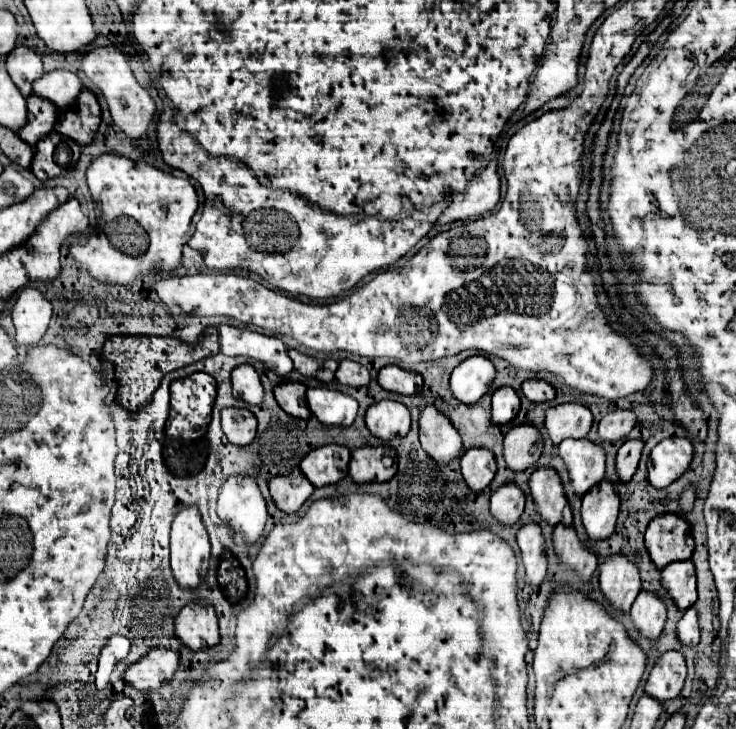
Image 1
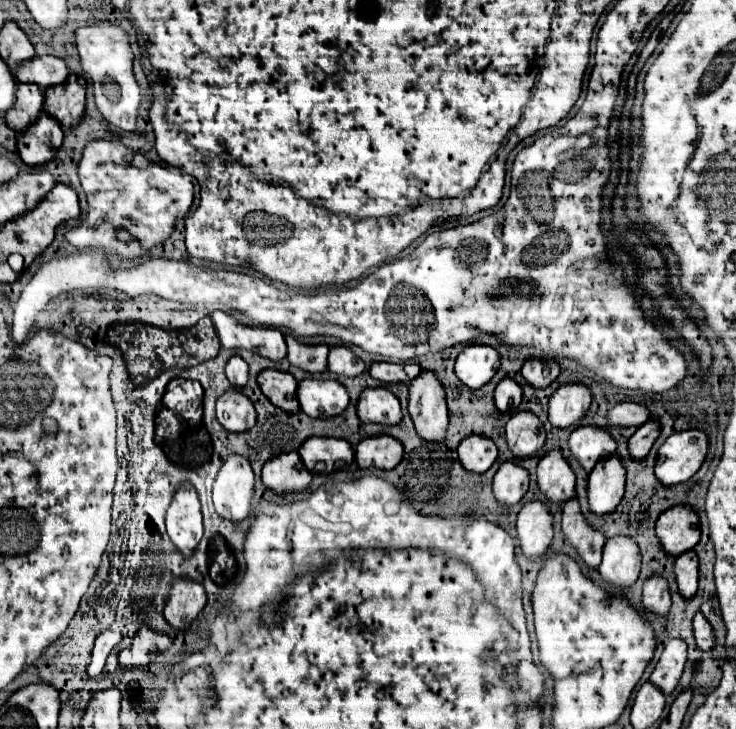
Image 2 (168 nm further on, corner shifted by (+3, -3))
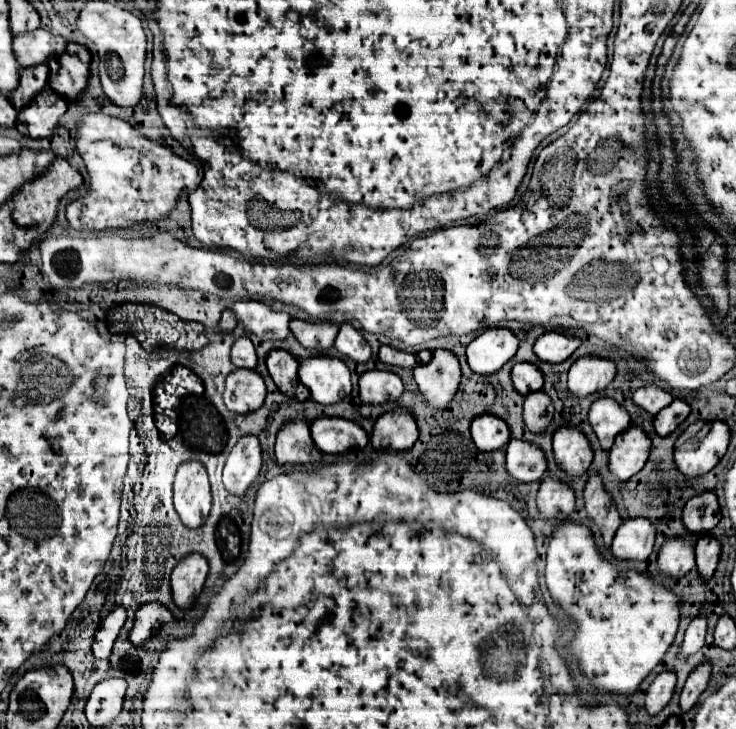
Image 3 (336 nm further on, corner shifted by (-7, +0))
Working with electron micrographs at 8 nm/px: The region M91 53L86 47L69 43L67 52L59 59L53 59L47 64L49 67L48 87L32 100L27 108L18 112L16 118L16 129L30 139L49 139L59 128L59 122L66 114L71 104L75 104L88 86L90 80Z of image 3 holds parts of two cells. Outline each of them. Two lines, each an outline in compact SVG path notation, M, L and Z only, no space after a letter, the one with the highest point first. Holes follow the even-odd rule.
M71 42L63 56L47 64L48 87L53 94L61 95L70 104L77 102L90 80L90 54L86 47Z
M47 87L32 100L27 108L18 112L16 129L30 139L49 139L59 128L59 122L71 104L64 97L53 94Z

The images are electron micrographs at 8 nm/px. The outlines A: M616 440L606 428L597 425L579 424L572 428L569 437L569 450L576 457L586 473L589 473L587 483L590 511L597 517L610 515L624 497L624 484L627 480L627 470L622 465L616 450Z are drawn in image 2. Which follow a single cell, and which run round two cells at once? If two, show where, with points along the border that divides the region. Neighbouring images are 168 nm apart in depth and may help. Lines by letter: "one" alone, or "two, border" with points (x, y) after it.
A: two, border (615, 451), (603, 454), (588, 472)

